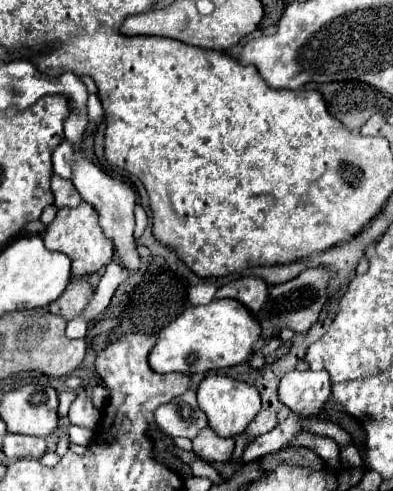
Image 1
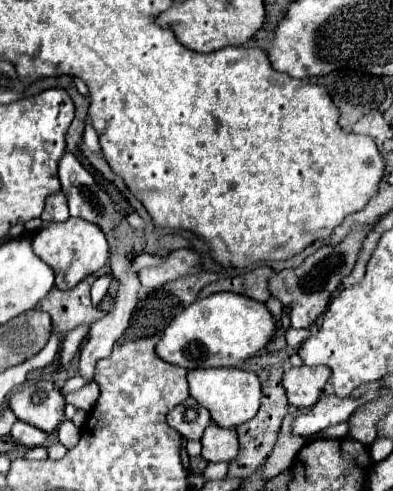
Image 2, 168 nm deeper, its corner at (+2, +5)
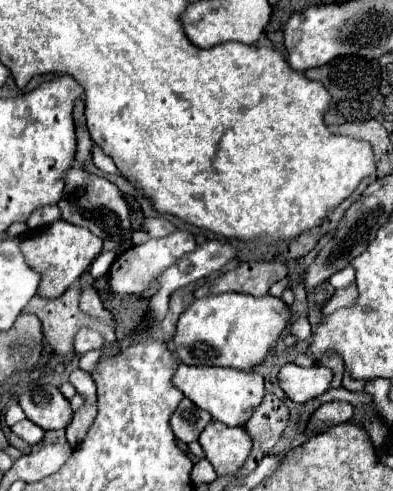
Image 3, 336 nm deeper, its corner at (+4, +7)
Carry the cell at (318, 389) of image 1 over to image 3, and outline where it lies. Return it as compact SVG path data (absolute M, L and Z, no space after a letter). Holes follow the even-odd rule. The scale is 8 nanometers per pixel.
M286 364L278 372L278 384L286 396L296 404L306 404L322 396L332 382L332 370L324 366L302 368L296 364Z

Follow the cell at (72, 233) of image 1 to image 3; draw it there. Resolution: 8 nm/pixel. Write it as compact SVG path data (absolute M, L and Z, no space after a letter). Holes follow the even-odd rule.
M58 220L54 224L50 224L46 230L42 230L40 234L32 236L32 238L24 238L20 242L20 250L24 254L26 264L40 272L40 288L36 294L40 296L62 296L64 290L82 276L82 272L86 272L92 264L92 260L100 254L102 250L102 240L98 236L94 236L88 228L80 228L80 226L72 226L64 220Z

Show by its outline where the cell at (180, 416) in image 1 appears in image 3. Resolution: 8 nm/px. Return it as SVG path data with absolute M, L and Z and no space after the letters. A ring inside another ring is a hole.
M184 398L184 400L178 404L176 412L172 414L170 424L172 424L174 436L176 436L178 440L182 440L182 442L188 444L188 442L198 440L200 432L206 428L206 424L208 424L210 420L212 420L212 418L210 418L208 412L200 410L198 406L194 406L192 400Z

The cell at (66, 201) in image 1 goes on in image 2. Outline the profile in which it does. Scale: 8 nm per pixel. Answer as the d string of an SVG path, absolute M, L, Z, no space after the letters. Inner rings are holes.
M58 190L58 192L50 194L50 198L46 198L46 208L44 208L44 212L42 212L40 218L46 224L52 222L52 220L54 222L64 222L64 220L70 218L68 206L66 206L66 196L62 194L62 190Z

